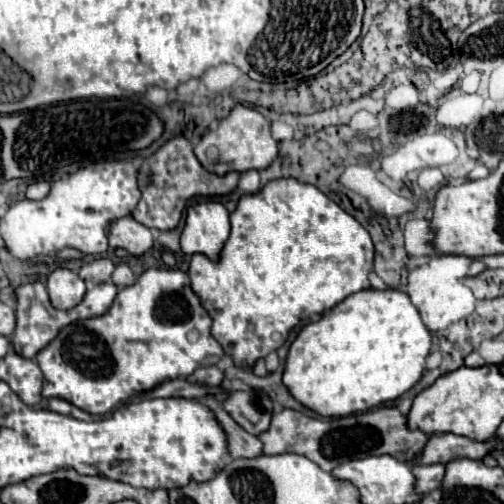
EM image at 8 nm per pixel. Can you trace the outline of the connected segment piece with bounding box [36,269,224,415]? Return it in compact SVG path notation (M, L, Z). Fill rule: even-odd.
M146 269L128 287L122 287L114 305L98 317L66 325L42 351L36 353L36 363L44 373L44 397L60 397L72 405L102 415L112 411L120 401L150 391L166 379L192 375L198 367L216 365L224 351L210 333L212 319L202 307L198 295L190 287L190 279L182 269Z

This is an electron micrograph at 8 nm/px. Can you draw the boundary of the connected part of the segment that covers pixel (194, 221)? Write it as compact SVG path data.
M202 201L188 207L186 225L180 237L180 247L186 255L204 253L218 259L222 245L230 233L228 211L220 201Z

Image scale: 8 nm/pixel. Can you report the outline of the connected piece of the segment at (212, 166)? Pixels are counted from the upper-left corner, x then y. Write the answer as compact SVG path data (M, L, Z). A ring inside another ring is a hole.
M236 105L226 119L220 121L218 129L206 133L202 137L202 141L194 147L196 157L200 159L200 163L216 173L216 175L224 175L230 171L248 171L248 169L266 169L276 157L278 157L278 143L272 139L270 133L270 121L258 113L252 107L244 107L244 105Z

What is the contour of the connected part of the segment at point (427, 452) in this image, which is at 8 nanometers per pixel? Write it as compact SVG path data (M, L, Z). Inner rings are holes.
M442 433L442 435L430 435L422 457L418 457L420 465L432 465L432 463L448 463L456 457L468 457L468 459L482 459L488 455L488 451L494 449L496 439L492 437L490 441L476 443L470 441L468 437L460 437L454 433Z

